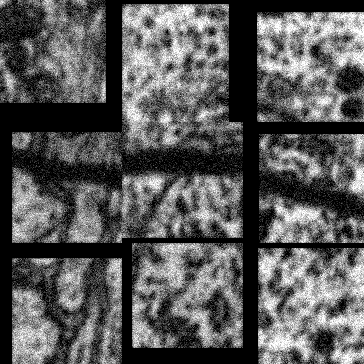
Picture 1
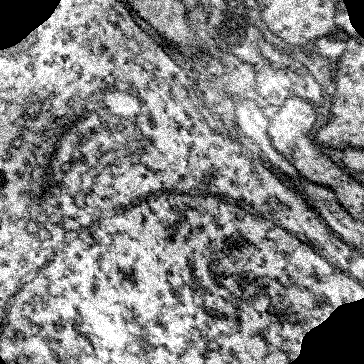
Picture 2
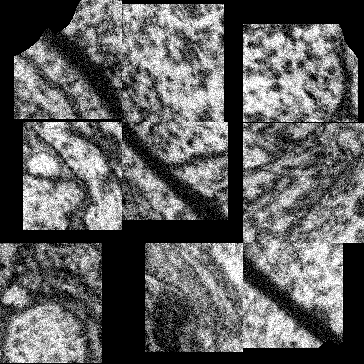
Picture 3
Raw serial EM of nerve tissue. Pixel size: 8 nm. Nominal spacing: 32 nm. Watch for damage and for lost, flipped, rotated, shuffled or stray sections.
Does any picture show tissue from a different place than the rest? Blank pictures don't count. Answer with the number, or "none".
none

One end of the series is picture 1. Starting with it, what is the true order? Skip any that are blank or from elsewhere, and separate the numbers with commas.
1, 3, 2

